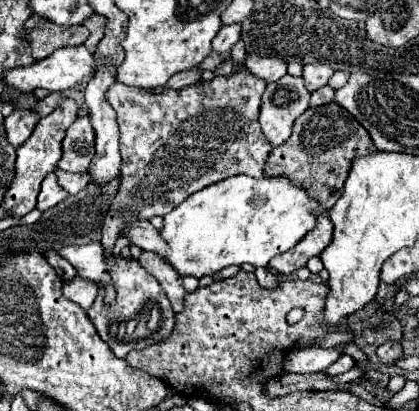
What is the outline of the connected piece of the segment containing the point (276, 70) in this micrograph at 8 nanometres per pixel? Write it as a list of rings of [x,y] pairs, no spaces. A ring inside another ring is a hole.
[[[248,56],[246,58],[248,70],[262,78],[264,82],[276,82],[286,74],[286,64],[278,58],[258,58],[258,56]]]

